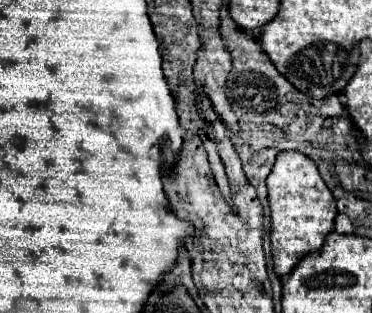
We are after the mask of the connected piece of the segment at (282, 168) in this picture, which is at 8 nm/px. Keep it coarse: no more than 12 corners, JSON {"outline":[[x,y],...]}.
{"outline":[[285,151],[267,177],[273,271],[321,249],[337,215],[315,163]]}

